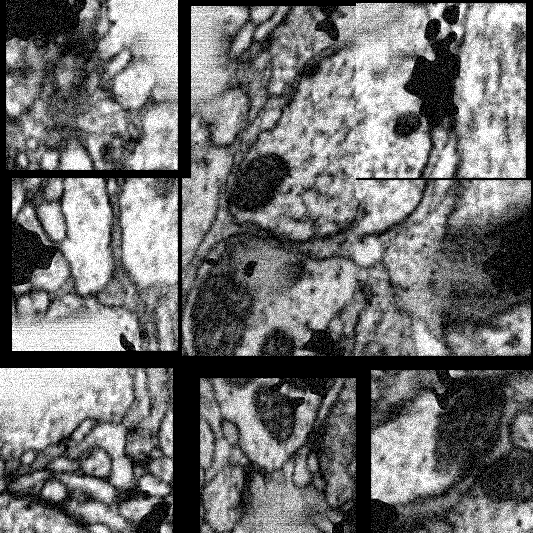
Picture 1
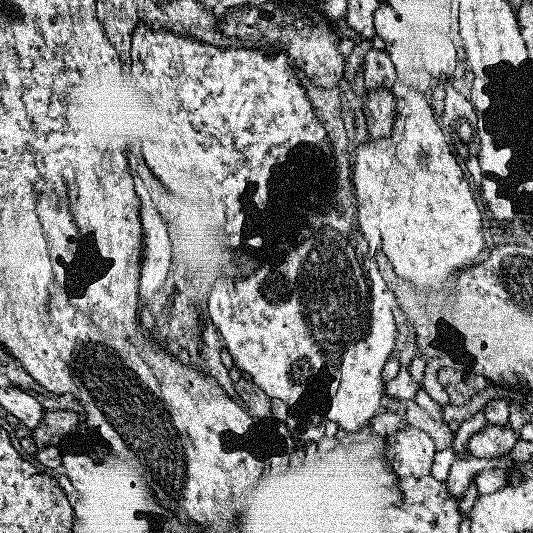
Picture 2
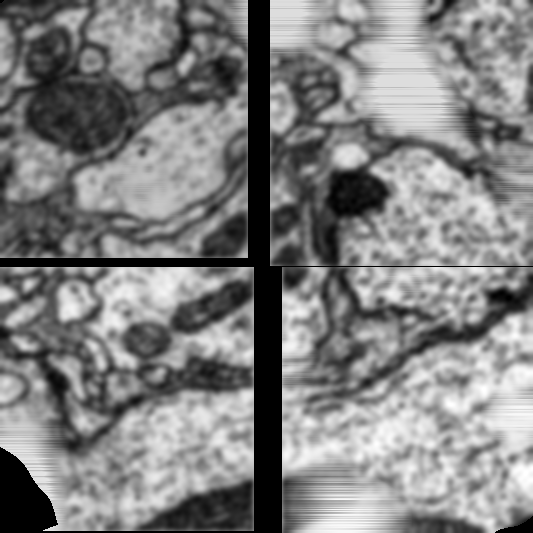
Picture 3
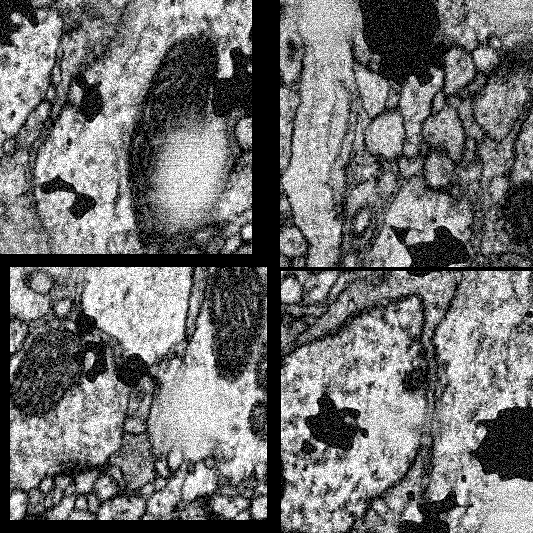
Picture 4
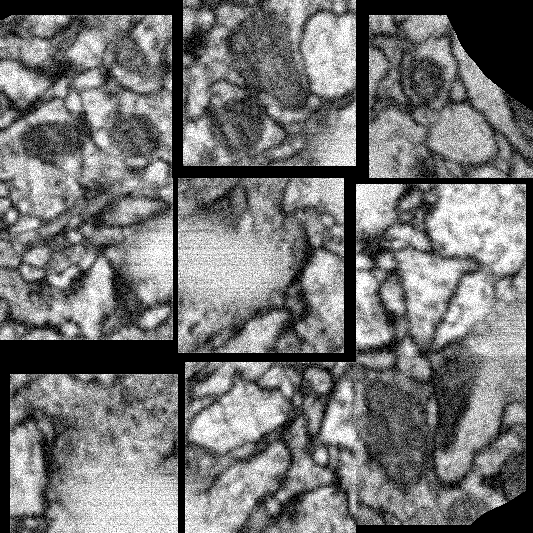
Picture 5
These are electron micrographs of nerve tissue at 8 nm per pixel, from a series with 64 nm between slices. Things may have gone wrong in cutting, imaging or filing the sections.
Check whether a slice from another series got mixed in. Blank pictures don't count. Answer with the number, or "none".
5

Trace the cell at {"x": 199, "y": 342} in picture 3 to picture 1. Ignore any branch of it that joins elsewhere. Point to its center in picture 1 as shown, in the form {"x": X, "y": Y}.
{"x": 249, "y": 318}

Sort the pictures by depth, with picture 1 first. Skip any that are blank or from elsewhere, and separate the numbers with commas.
1, 2, 4, 3

